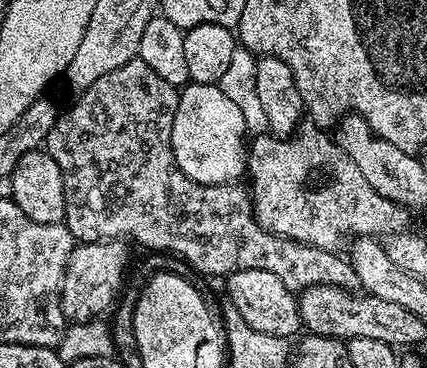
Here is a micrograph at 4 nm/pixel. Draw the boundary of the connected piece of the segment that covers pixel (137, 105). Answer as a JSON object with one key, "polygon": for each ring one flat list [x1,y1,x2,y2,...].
{"polygon":[[138,58,127,62,127,66,119,66,119,70,111,70,111,74,103,74,103,78,99,78,99,82,92,84,88,90,80,93,74,99,77,101,74,102,73,108,67,109,66,112,64,109,58,115,51,134,47,134,43,148,44,151,51,154,51,158,55,158,55,162,59,162,59,170,63,174,63,190,65,191,65,219,63,223,65,229,73,235,74,241,93,244,94,241,100,239,128,238,130,241,133,239,135,243,142,244,145,248,154,248,157,252,174,252,175,255,182,256,195,271,202,272,205,276,228,278,231,273,239,270,271,270,271,274,275,274,275,278,283,278,283,286,287,286,287,290,291,290,295,294,301,294,304,288,316,290,321,285,333,285,336,288,346,290,356,289,359,284,357,272,348,259,344,260,343,257,337,256,341,254,328,248,300,244,294,240,276,236,273,232,268,232,257,221,257,215,253,212,253,197,248,187,237,182,231,184,200,184,189,178,187,174,180,172,177,165,173,163,173,151,171,150,171,126,175,118,178,95,178,89,174,85,163,82,163,78,159,78,159,74,155,74,155,70,151,70,149,64]]}

